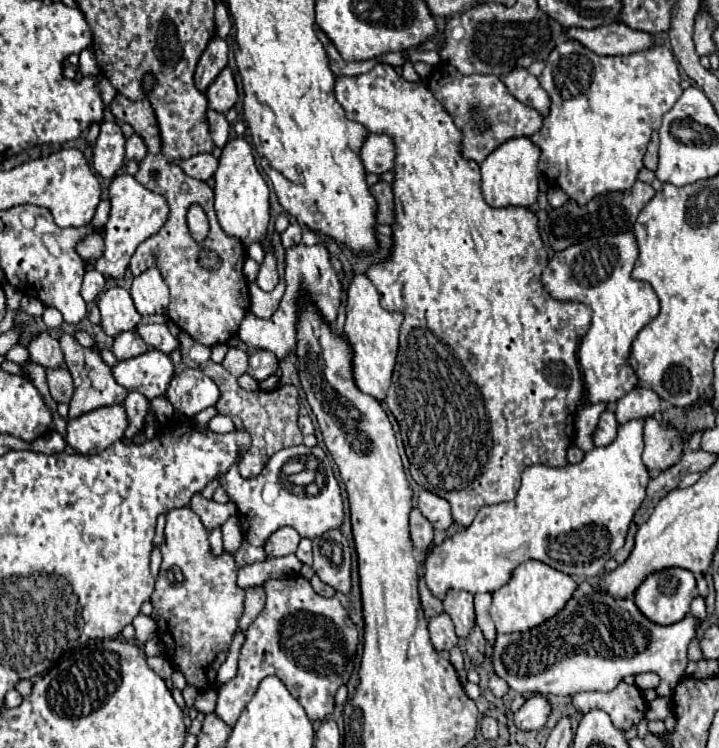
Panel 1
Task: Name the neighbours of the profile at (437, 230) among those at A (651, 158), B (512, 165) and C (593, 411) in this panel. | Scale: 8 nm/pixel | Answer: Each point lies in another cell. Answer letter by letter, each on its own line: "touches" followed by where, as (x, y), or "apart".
A: apart
B: touches (488, 202)
C: touches (574, 421)

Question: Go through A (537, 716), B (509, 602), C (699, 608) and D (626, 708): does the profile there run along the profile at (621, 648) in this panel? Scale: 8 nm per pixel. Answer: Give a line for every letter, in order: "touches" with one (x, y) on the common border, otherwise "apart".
A: touches (536, 693)
B: touches (545, 619)
C: touches (694, 619)
D: touches (598, 690)

